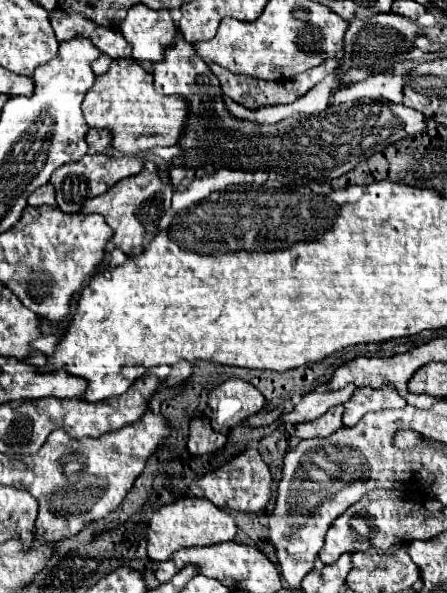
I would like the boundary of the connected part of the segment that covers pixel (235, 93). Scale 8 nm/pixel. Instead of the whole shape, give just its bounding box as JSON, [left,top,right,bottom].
[211,58,339,108]

